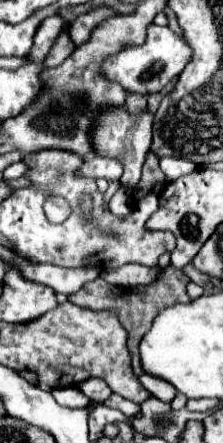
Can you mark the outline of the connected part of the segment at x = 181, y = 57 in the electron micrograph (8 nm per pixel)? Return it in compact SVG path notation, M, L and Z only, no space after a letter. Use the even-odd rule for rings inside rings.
M151 25L147 33L147 41L141 47L127 47L117 55L111 55L101 65L101 71L107 79L117 81L129 93L159 93L173 77L177 77L191 59L191 49L185 37L173 33L169 27Z

